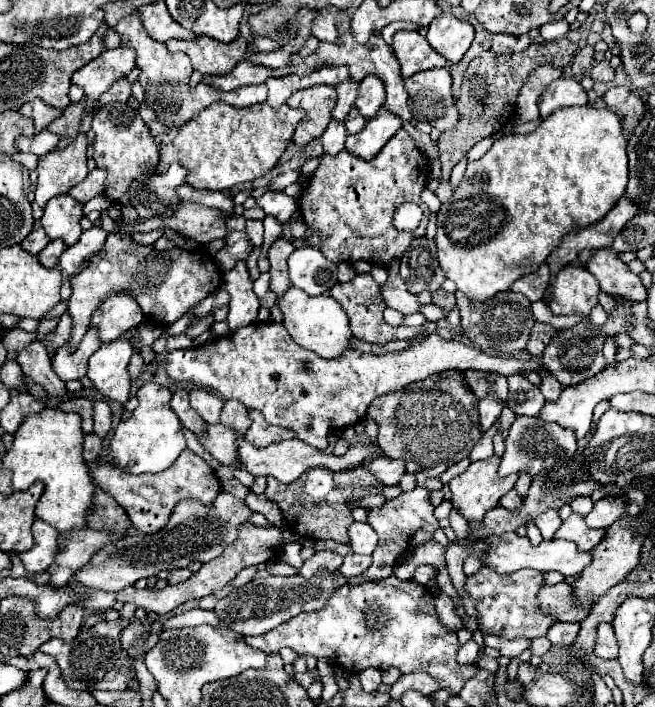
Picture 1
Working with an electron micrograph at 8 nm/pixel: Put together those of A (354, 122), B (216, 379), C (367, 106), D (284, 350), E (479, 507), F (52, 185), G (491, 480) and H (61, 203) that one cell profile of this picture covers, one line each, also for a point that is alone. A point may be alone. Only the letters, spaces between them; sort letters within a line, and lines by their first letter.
A
B D
C
E G
F
H

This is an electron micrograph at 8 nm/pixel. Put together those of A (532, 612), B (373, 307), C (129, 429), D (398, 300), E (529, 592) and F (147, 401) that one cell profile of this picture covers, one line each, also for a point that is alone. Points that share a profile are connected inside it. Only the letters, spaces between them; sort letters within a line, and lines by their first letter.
A E
B
C F
D

